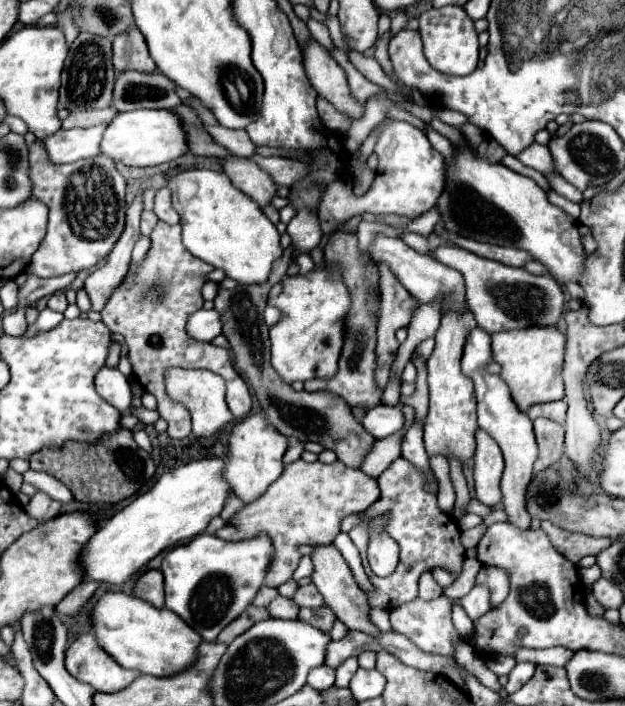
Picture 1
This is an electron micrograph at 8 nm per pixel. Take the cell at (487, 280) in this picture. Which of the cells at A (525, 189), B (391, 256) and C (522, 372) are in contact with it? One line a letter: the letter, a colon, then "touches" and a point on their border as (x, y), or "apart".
A: touches (555, 279)
B: touches (455, 270)
C: touches (523, 328)

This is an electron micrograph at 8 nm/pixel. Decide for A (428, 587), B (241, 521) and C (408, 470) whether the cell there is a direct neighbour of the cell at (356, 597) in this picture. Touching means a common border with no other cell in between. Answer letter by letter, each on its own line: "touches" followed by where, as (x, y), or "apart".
A: apart
B: touches (322, 545)
C: touches (367, 601)

